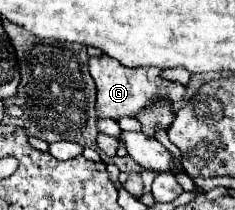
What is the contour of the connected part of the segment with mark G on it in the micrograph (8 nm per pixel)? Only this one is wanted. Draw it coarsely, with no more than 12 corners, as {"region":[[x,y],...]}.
{"region":[[88,63],[98,119],[136,117],[156,101],[172,107],[186,85],[160,69]]}

